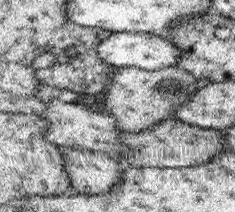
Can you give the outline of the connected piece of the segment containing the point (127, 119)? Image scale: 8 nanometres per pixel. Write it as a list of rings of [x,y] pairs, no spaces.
[[[179,66],[156,71],[125,67],[114,70],[110,84],[100,101],[105,103],[109,115],[116,117],[119,127],[125,131],[141,132],[174,118],[179,107],[189,101],[197,89],[198,79],[193,78],[189,70]]]

